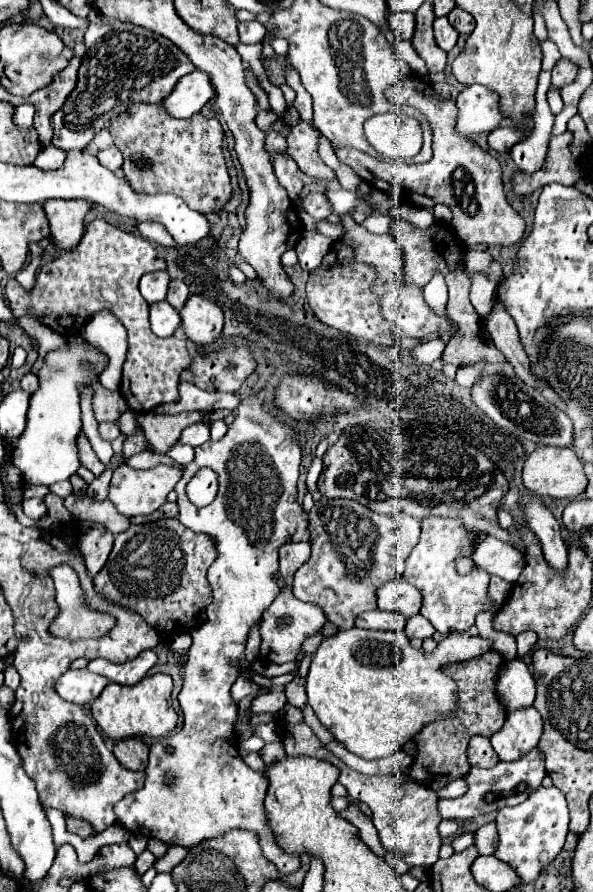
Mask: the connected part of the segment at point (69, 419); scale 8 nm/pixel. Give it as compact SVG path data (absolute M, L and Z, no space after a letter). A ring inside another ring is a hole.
M85 344L85 348L81 346L67 346L65 350L59 352L49 352L45 358L45 368L41 368L37 372L41 384L39 390L31 396L29 400L29 412L27 412L27 428L25 432L19 436L17 446L11 452L11 464L21 472L23 484L35 484L35 486L53 486L55 482L61 480L69 480L71 474L77 472L77 468L81 466L79 458L77 458L77 446L75 446L75 438L81 432L81 408L79 408L79 392L77 388L81 384L89 386L91 378L97 378L101 368L105 368L105 356L101 356L99 352L95 352L89 344ZM87 360L91 362L95 368L93 370L85 370L81 368L81 362Z

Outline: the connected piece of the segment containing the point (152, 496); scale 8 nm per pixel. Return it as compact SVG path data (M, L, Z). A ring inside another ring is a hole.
M123 464L113 472L107 500L115 504L119 514L129 516L129 518L151 514L165 502L167 494L175 488L179 478L181 478L181 472L171 468L171 466L165 466L165 464L159 464L159 466L149 468L149 470L133 470L127 464Z

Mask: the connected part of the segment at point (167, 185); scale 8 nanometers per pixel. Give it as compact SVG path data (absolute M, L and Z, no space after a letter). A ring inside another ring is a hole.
M131 104L127 112L119 114L109 124L109 132L115 138L115 146L123 154L123 172L127 184L133 192L143 194L161 194L171 192L181 196L189 208L195 208L201 214L219 214L225 204L233 196L231 176L223 158L223 128L217 118L205 118L203 114L195 114L189 120L175 120L167 116L157 104Z

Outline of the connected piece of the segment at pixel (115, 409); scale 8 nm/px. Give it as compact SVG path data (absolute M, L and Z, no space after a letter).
M99 381L93 382L91 388L95 390L92 402L97 422L115 422L127 410L127 402L119 392L103 388Z

